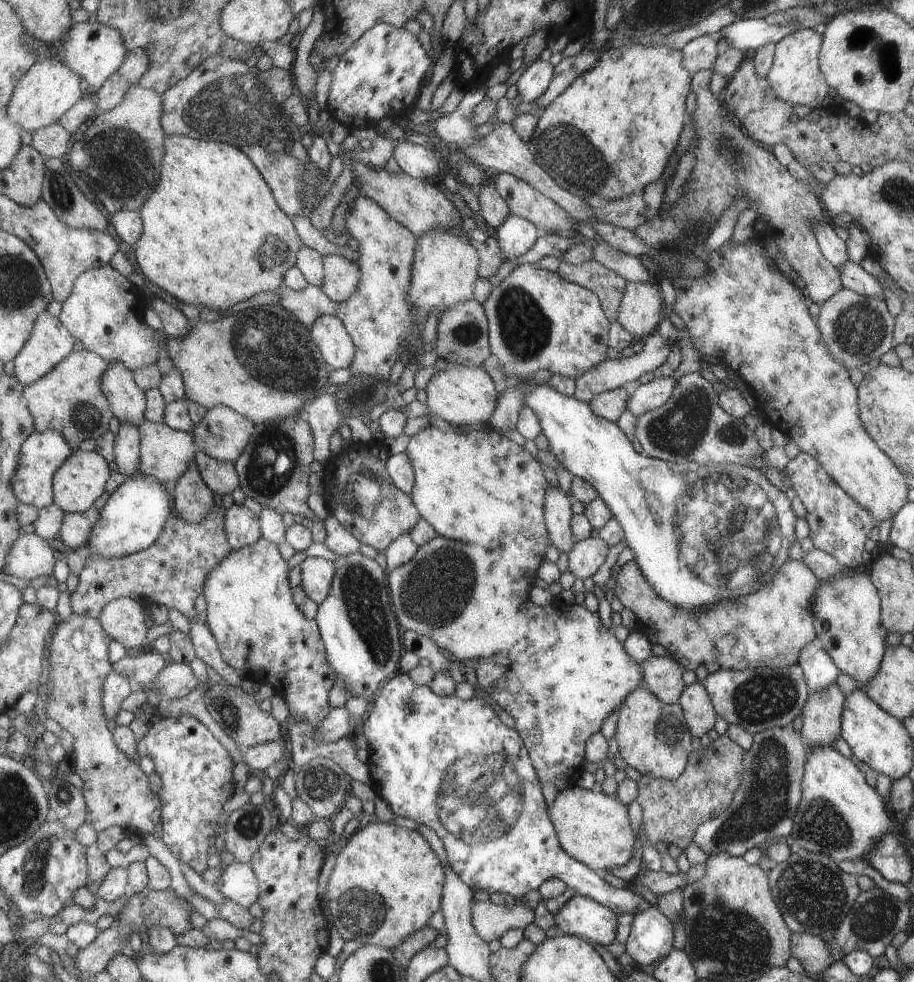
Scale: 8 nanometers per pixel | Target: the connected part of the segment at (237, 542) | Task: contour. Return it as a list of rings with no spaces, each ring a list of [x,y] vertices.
[[[234,502],[227,508],[225,518],[227,538],[232,544],[232,550],[250,546],[262,537],[259,517],[252,510],[248,510],[244,504],[238,505]]]

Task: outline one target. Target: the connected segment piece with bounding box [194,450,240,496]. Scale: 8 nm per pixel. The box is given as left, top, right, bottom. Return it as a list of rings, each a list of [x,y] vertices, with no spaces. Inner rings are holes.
[[[199,450],[194,460],[199,465],[199,471],[203,475],[204,482],[218,496],[232,494],[236,488],[240,487],[240,479],[234,463],[220,462]]]

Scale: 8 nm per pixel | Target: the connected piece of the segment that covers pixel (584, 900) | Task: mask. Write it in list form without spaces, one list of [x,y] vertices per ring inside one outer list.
[[[575,895],[555,915],[559,933],[587,938],[601,946],[612,944],[618,934],[618,915],[588,896]]]

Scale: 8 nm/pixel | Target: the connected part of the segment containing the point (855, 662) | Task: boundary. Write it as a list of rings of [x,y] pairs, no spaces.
[[[850,569],[850,572],[836,574],[834,578],[819,580],[816,594],[812,596],[812,608],[814,609],[816,636],[822,642],[822,648],[832,658],[832,662],[838,666],[838,670],[854,678],[857,688],[864,691],[864,688],[870,684],[870,680],[876,676],[876,672],[880,670],[880,664],[883,662],[888,645],[886,642],[888,632],[882,621],[882,599],[870,579],[868,569],[863,572]]]

